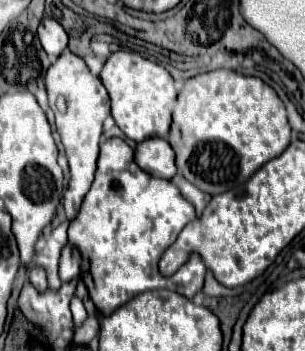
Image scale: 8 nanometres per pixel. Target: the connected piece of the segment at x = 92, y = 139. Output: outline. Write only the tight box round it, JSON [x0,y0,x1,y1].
[46,50,110,220]

